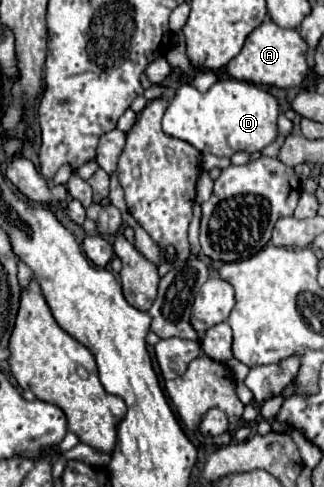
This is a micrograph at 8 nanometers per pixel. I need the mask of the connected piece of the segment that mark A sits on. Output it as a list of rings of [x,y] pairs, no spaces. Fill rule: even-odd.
[[[271,19],[263,21],[245,41],[239,57],[233,57],[225,65],[225,73],[231,79],[253,85],[275,85],[281,89],[297,87],[307,77],[307,43],[295,29],[281,29]]]

